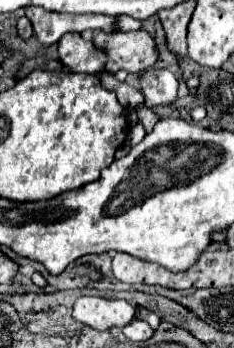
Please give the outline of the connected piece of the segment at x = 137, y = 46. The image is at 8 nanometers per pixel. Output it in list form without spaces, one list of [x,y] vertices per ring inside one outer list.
[[[104,31],[94,33],[94,45],[100,51],[106,51],[106,71],[116,73],[118,69],[126,69],[128,73],[142,73],[156,63],[156,47],[154,39],[144,31],[114,31],[114,35],[106,35]]]

